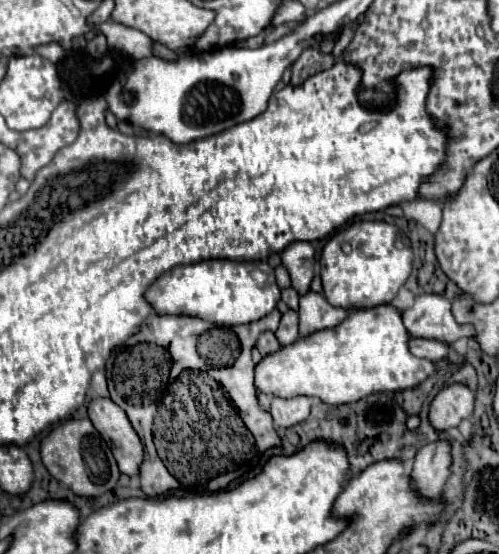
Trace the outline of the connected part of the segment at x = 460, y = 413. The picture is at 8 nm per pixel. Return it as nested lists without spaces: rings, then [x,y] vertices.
[[[452,383],[434,397],[430,405],[430,423],[438,431],[448,431],[450,427],[458,427],[458,423],[472,415],[476,393],[462,383]]]

